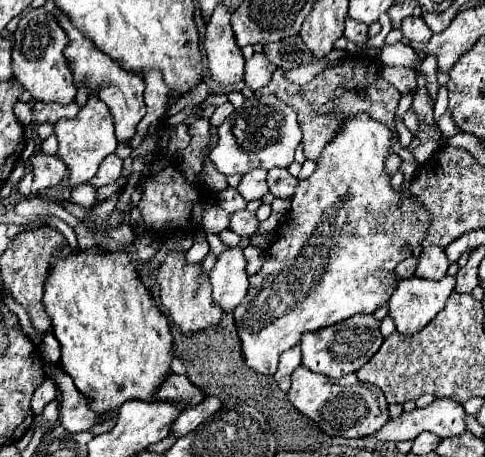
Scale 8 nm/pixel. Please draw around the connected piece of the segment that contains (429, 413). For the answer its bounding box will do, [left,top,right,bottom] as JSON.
[375,399,467,441]

